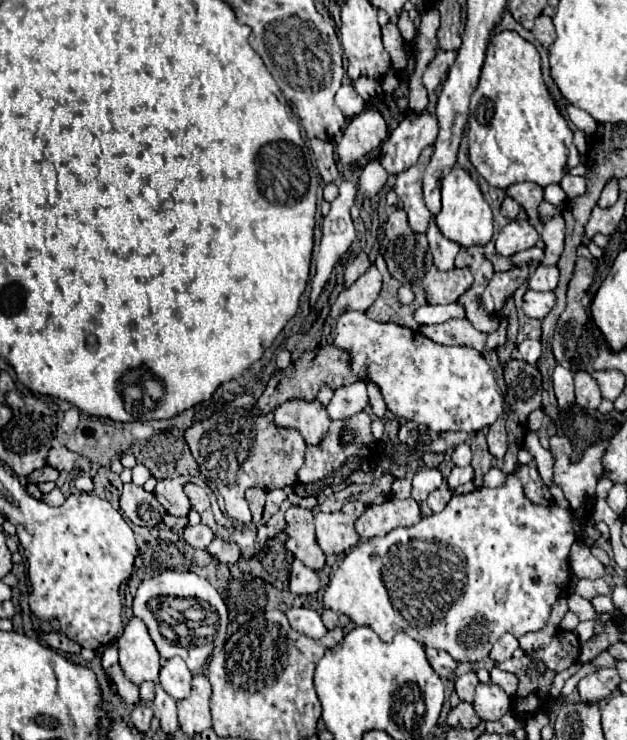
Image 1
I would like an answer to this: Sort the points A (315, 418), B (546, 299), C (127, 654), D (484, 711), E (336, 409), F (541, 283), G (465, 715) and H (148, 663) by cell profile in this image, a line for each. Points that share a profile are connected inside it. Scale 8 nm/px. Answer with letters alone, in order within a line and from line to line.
A
B
C H
D
E
F
G

